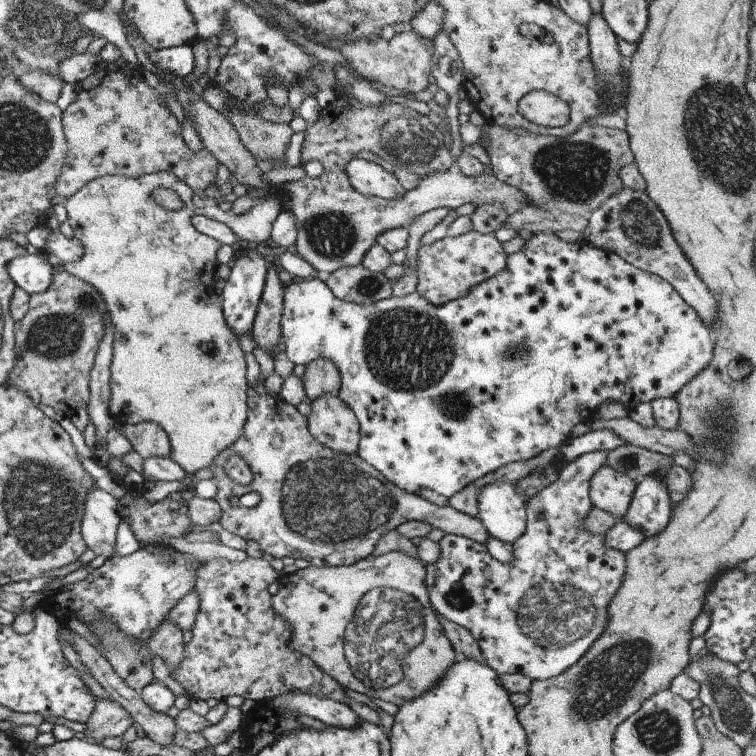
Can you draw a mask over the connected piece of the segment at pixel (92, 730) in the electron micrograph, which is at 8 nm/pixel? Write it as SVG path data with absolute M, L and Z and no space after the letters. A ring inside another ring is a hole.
M95 697L93 712L84 723L83 740L91 744L101 744L105 738L121 737L131 726L133 719L111 699Z

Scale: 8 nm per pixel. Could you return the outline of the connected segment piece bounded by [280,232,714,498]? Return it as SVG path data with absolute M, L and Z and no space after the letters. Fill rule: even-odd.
M538 232L533 233L533 236L529 240L525 241L525 246L519 249L519 252L507 255L507 264L505 268L491 276L489 280L484 280L481 284L475 284L475 288L471 288L471 292L464 294L462 297L450 300L441 306L435 306L430 302L427 302L422 296L417 294L417 291L412 292L404 297L387 297L385 300L378 300L373 304L355 304L348 303L333 296L333 293L327 288L327 285L323 281L323 277L320 276L317 279L312 280L300 280L295 279L289 285L284 287L283 300L282 300L282 313L280 314L280 334L281 350L284 351L286 357L295 365L301 364L306 366L311 359L325 358L325 360L331 360L337 366L337 372L341 376L341 386L338 390L339 400L343 400L343 404L347 404L351 408L351 412L355 415L358 422L358 444L356 454L370 464L377 472L383 474L385 480L389 480L395 487L399 487L401 490L410 494L417 495L419 490L433 490L437 494L441 494L446 498L453 496L456 492L459 492L462 488L465 488L467 484L475 482L478 478L485 474L489 474L498 468L504 467L506 464L512 462L521 462L529 460L538 454L541 454L543 450L549 450L549 448L558 448L563 440L571 434L571 428L575 424L588 422L594 415L596 408L602 402L607 400L611 402L619 402L621 404L640 404L641 402L653 402L653 400L659 400L659 398L674 398L675 394L687 384L690 380L693 380L699 372L703 372L703 368L707 368L707 364L711 362L711 356L713 356L713 337L711 333L705 328L705 325L693 308L691 308L684 300L675 292L675 288L669 284L666 280L655 274L639 270L632 264L625 262L618 254L614 252L591 248L588 244L583 243L581 240L577 240L574 243L567 243L563 240L559 240L555 234L550 232Z

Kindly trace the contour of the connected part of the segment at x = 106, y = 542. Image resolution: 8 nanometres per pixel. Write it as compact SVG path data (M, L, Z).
M92 488L85 496L80 533L87 548L95 555L113 555L120 516L117 501L102 489Z

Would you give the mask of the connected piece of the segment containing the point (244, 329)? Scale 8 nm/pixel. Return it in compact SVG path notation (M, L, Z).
M243 249L243 254L235 259L235 264L231 266L231 272L225 279L225 286L221 290L221 310L223 320L227 328L239 338L244 334L249 334L253 320L255 320L256 308L260 299L260 294L265 282L266 268L270 260L266 259L264 253L257 250Z

